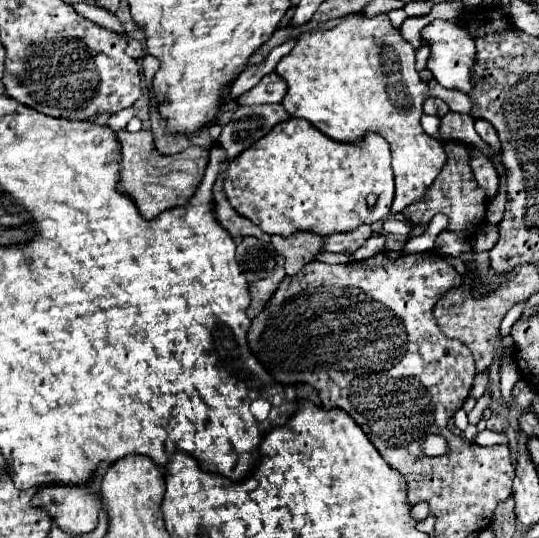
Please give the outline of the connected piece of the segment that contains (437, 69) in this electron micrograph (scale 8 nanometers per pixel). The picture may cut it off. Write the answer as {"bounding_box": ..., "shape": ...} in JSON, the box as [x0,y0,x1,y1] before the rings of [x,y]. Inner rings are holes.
{"bounding_box":[421,19,477,93],"shape":[[[435,19],[421,31],[421,39],[431,47],[427,69],[433,73],[437,83],[445,89],[457,89],[457,91],[469,93],[475,87],[473,79],[471,79],[471,69],[477,63],[477,51],[475,51],[475,43],[469,37],[469,33],[465,31],[465,27],[451,23],[451,21]]]}

